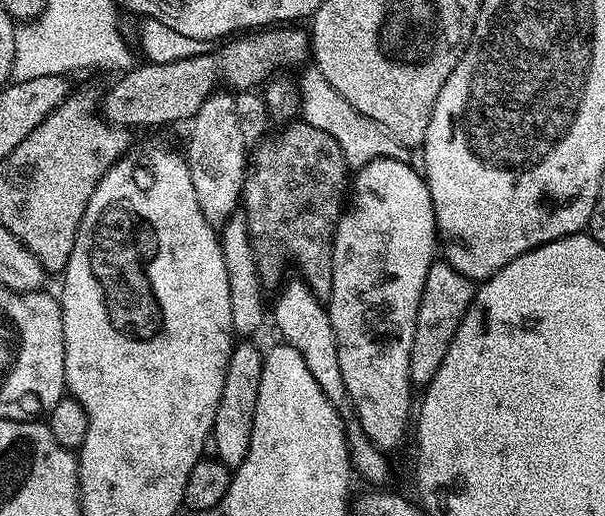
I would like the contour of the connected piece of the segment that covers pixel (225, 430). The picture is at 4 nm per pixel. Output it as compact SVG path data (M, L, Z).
M243 339L231 350L231 358L225 371L225 383L218 386L217 415L211 428L211 437L215 440L214 456L229 467L240 465L249 451L249 443L253 435L253 419L257 411L257 395L261 383L264 350L254 345L254 340Z

